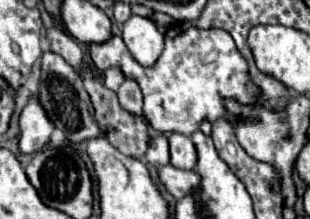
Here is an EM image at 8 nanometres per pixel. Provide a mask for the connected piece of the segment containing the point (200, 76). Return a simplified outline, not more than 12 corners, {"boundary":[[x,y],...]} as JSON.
{"boundary":[[174,22],[154,68],[120,36],[90,46],[100,72],[138,80],[158,132],[192,136],[258,102],[232,36]]}

